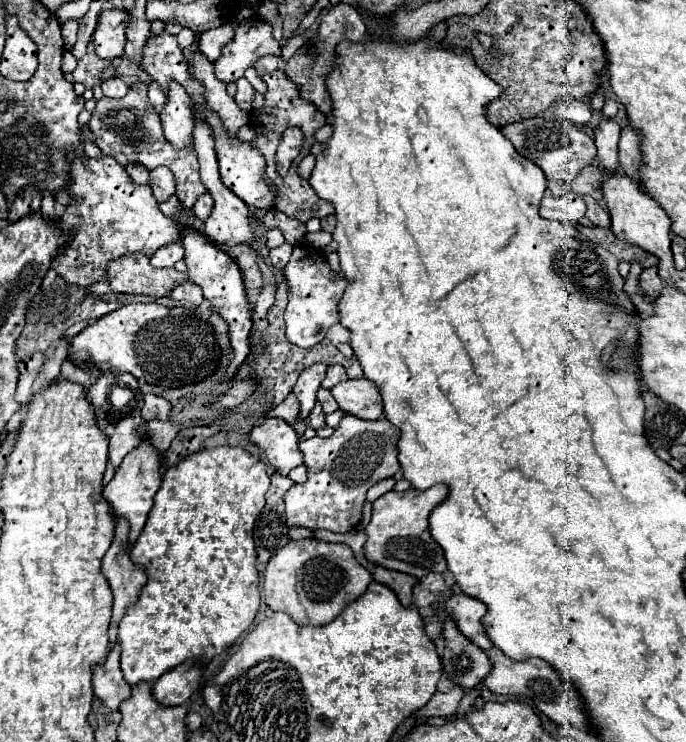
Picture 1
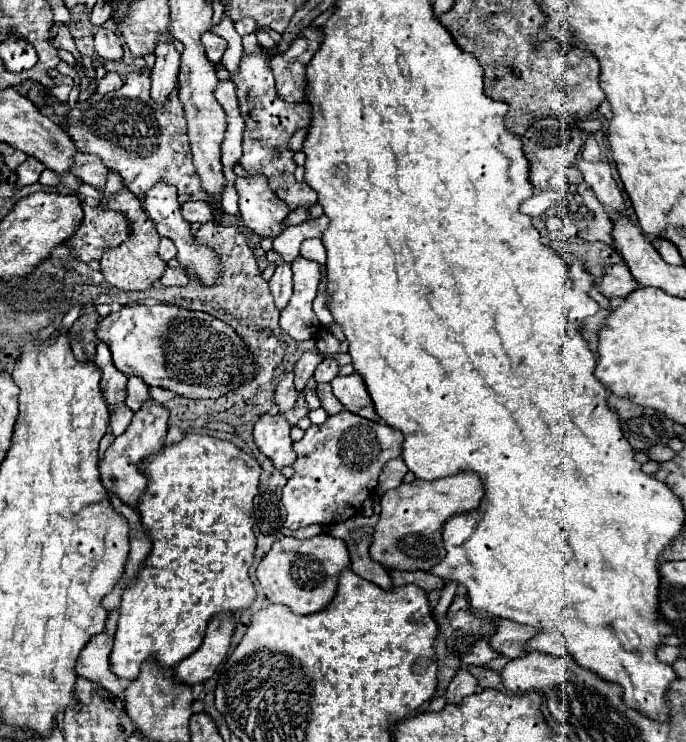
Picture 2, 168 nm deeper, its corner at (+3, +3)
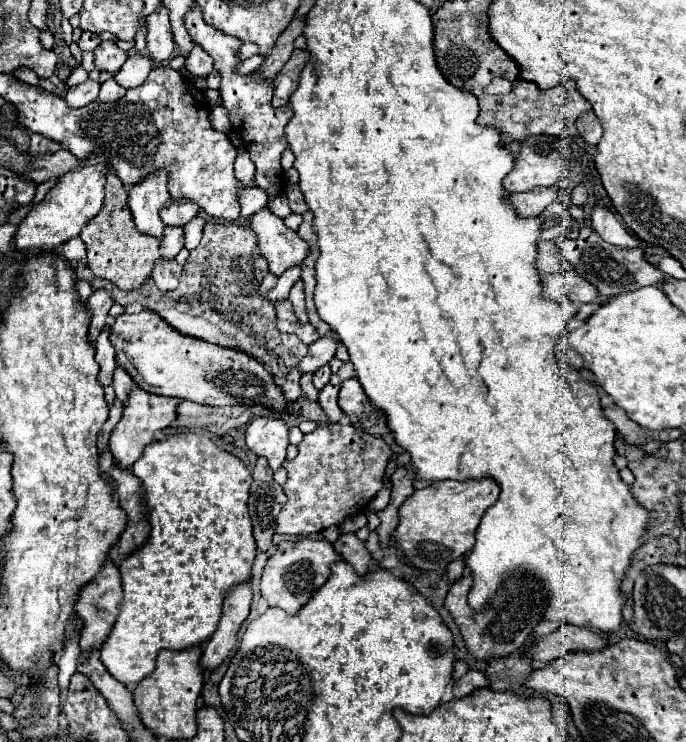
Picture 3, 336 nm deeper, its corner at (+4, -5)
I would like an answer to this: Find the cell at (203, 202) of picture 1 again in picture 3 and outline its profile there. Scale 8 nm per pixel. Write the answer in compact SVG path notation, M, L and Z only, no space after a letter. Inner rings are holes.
M170 201L166 211L160 211L160 217L164 217L166 225L184 227L194 217L198 217L198 213L200 213L200 207L196 207L196 203L174 203L174 201Z

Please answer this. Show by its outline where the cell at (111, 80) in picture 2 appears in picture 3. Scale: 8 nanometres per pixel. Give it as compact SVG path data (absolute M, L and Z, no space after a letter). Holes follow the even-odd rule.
M108 79L108 81L104 81L102 85L100 85L100 95L98 95L98 101L100 103L106 103L106 101L116 101L116 99L120 99L122 95L124 95L124 87L122 85L118 85L114 79Z

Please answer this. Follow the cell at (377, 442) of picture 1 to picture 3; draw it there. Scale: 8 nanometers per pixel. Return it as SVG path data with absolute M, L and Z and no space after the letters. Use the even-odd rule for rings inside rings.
M330 423L306 433L298 445L296 459L284 461L288 471L284 493L288 501L278 515L276 531L284 535L310 535L330 525L342 525L346 517L360 513L360 505L384 487L382 477L390 457L392 449L384 439L364 433L354 425Z

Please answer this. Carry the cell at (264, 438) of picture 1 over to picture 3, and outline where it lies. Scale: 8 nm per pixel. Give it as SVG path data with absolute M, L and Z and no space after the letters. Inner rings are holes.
M256 417L246 429L246 445L258 457L266 457L272 471L280 469L286 459L288 425L278 417Z

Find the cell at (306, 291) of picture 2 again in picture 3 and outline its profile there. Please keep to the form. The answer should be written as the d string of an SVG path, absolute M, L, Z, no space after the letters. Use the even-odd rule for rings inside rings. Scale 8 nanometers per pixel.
M302 279L294 283L294 287L290 289L290 301L294 305L294 313L298 317L298 321L304 325L308 323L308 317L306 317L306 307L304 307L304 283Z

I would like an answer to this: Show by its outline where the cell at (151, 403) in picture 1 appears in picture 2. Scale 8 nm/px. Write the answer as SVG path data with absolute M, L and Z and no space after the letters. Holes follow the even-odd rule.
M129 375L129 383L127 383L127 399L125 399L125 405L131 409L131 411L137 411L145 399L149 399L149 387L139 379L139 377L133 377Z

